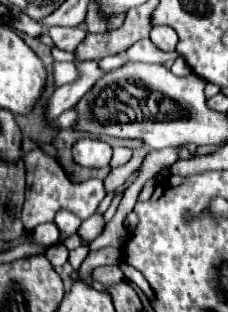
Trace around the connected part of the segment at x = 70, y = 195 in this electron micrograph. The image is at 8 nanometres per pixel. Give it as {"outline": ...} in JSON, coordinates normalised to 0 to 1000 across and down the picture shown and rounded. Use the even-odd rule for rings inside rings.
{"outline":[[[175,471],[114,490],[105,522],[114,522],[114,644],[105,644],[105,670],[96,670],[96,715],[114,734],[149,734],[175,715],[237,708],[237,689],[272,663],[307,670],[351,702],[386,702],[465,625],[456,583],[439,574],[386,574],[351,593],[307,587],[289,574],[281,542],[263,535],[263,522],[246,510],[228,510],[219,497],[202,497]]]}

